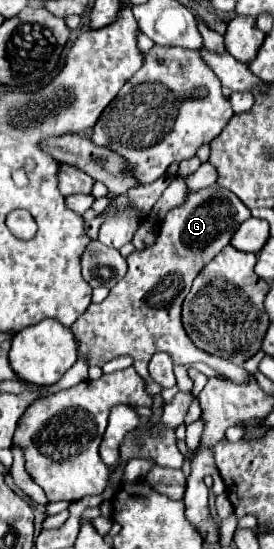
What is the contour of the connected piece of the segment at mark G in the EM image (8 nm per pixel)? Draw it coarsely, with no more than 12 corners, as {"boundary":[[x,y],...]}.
{"boundary":[[220,186],[190,192],[132,252],[126,276],[70,326],[78,356],[204,362],[182,326],[198,272],[250,218]]}

